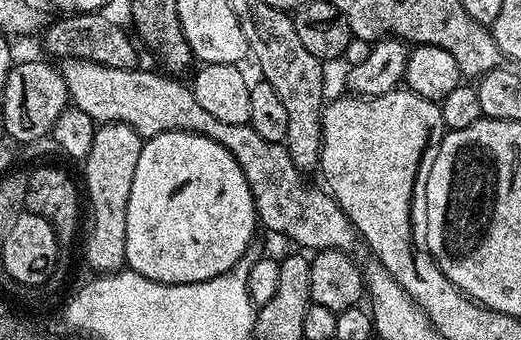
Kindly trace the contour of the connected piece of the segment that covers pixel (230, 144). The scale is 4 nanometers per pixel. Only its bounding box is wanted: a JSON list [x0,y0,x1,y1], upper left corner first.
[60,57,360,254]

